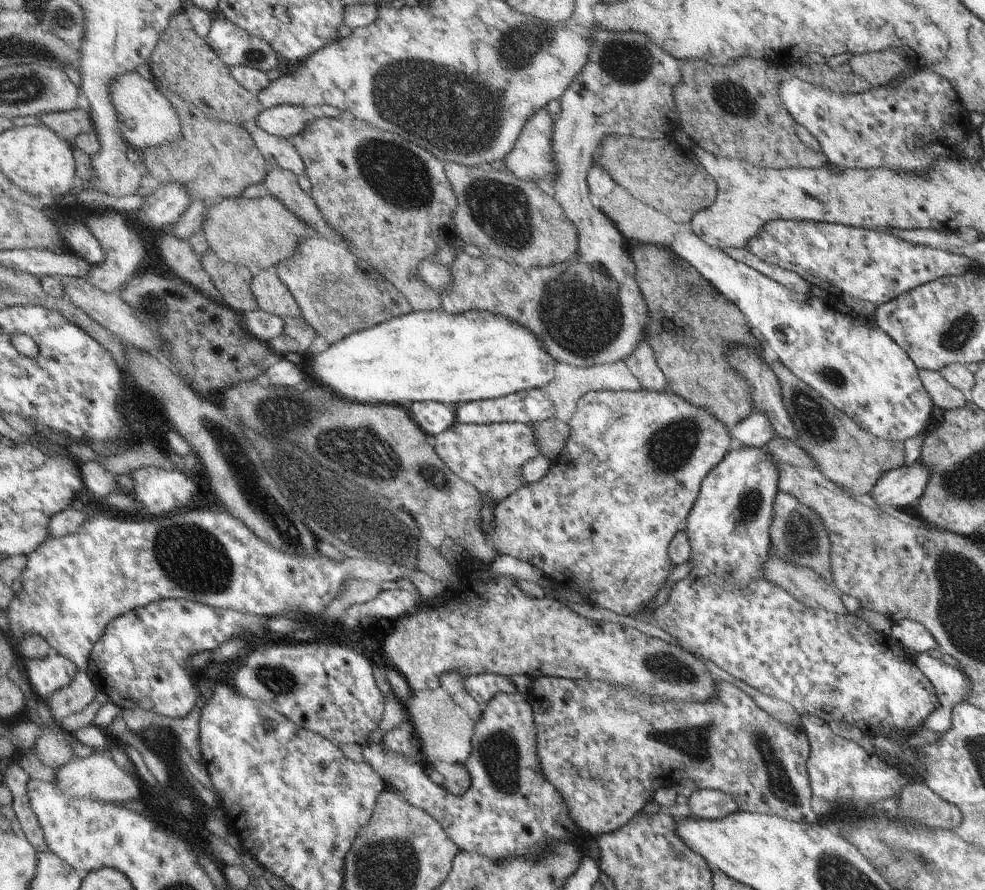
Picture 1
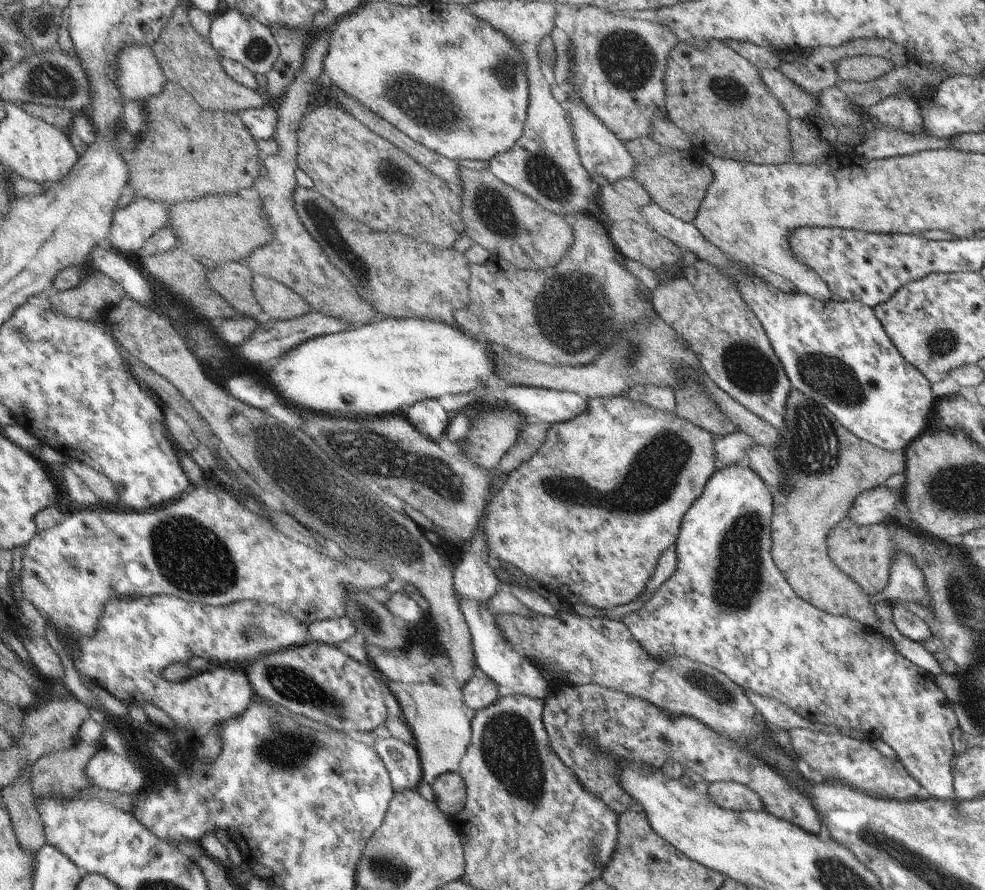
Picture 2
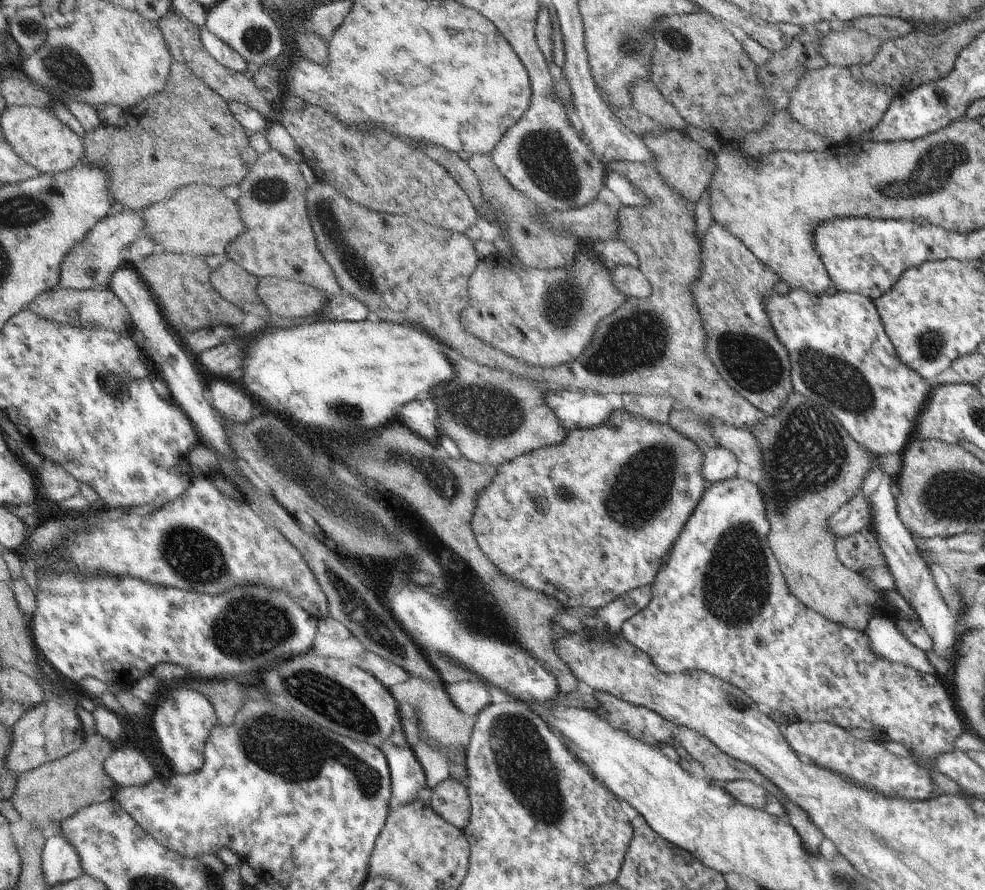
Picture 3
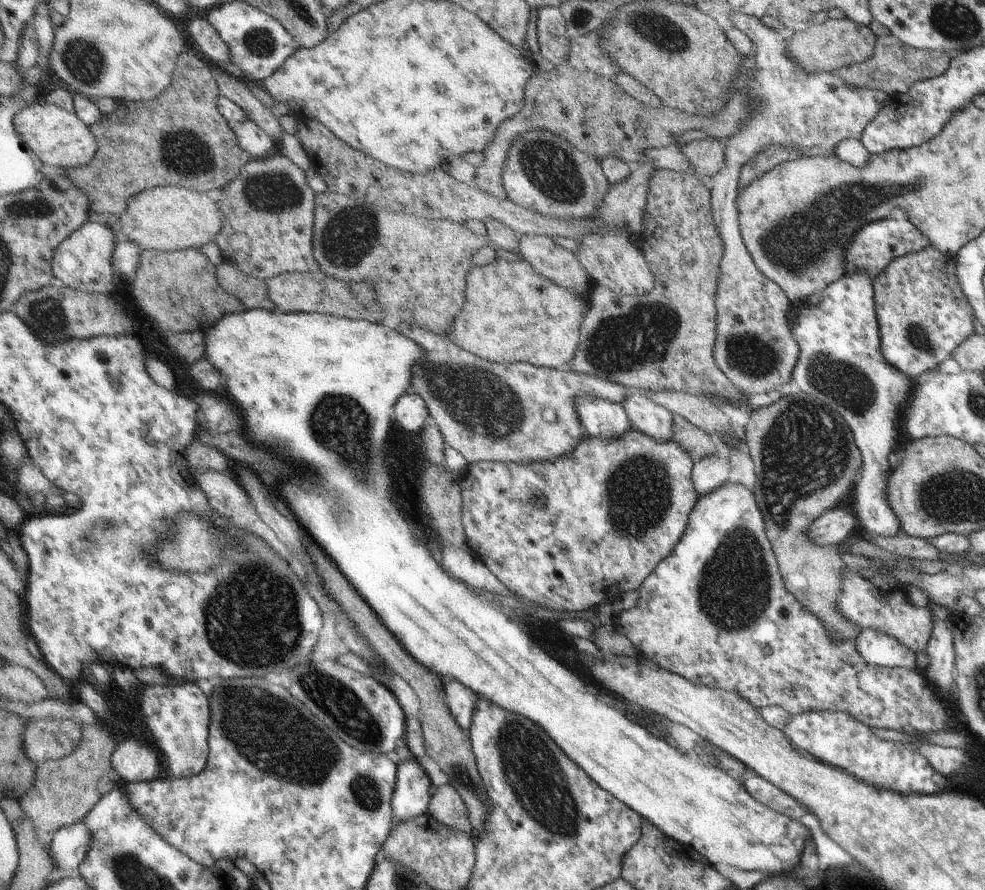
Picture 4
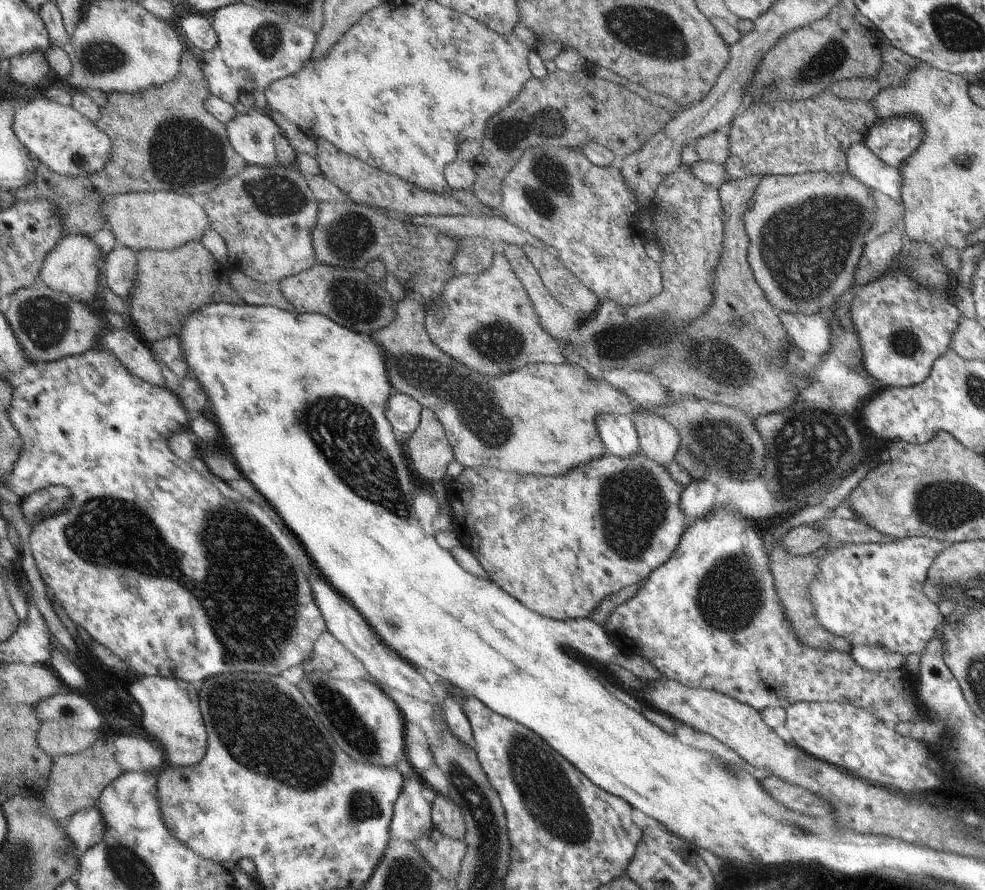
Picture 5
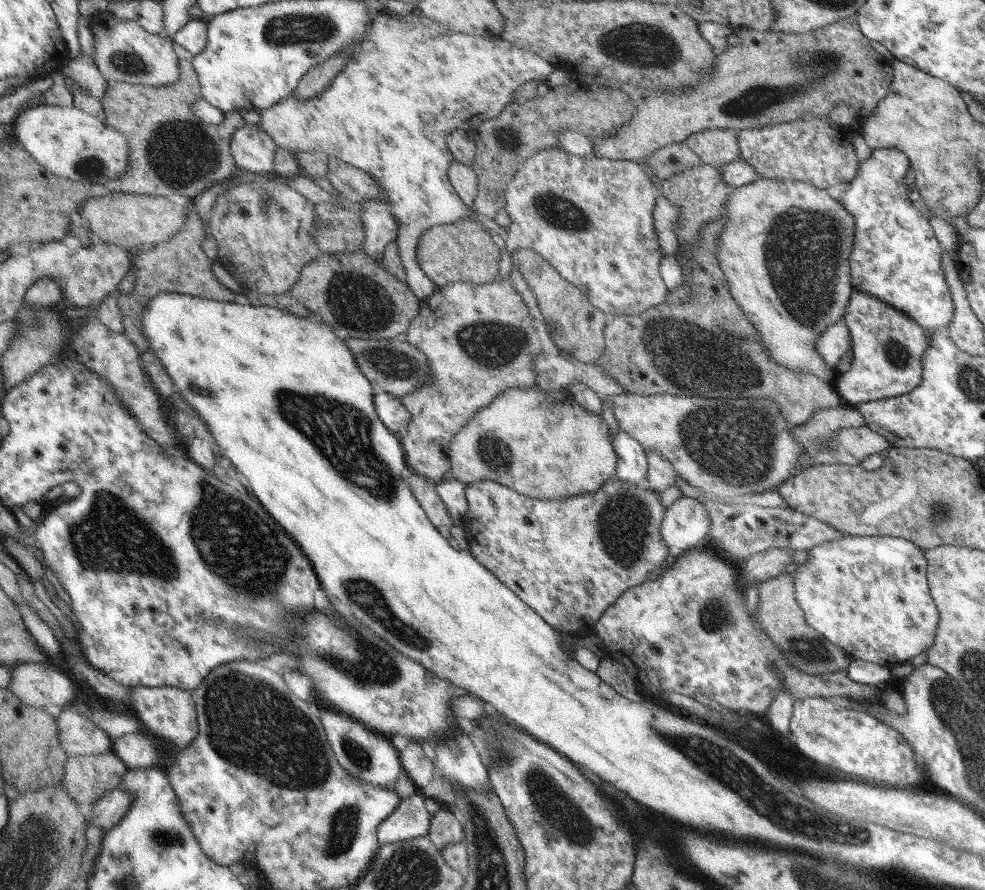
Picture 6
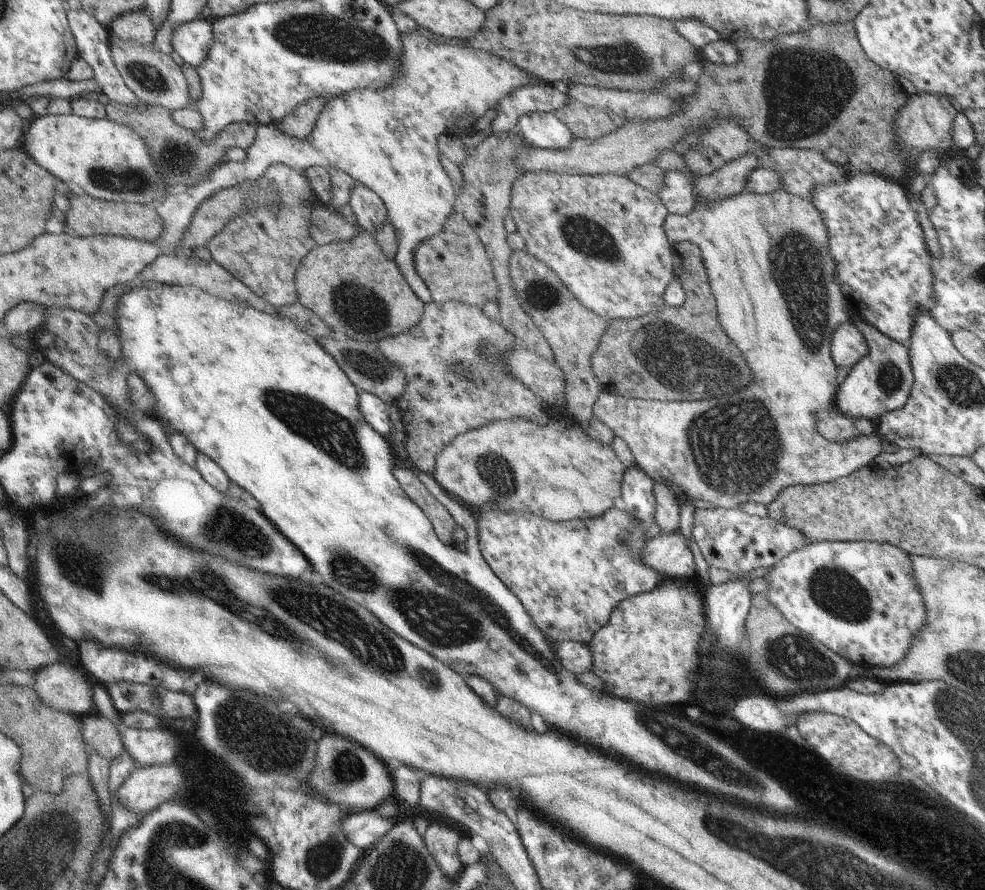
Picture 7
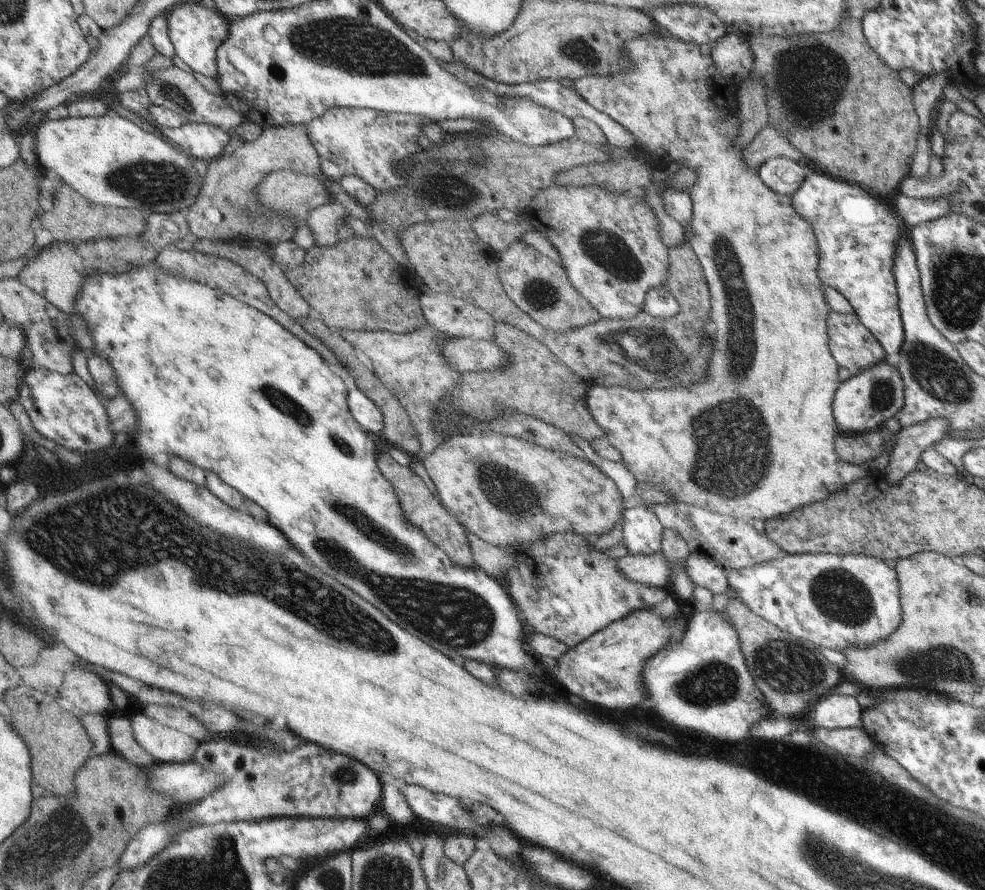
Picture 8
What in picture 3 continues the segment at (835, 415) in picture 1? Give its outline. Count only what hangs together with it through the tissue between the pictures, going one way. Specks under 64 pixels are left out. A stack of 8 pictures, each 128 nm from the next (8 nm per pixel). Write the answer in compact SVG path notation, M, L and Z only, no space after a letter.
M793 390L787 395L780 410L772 417L766 417L764 424L753 430L753 436L760 446L763 462L763 469L758 472L755 483L764 496L763 501L767 502L766 513L771 523L771 530L767 534L768 545L787 580L788 588L805 605L829 620L863 631L868 620L876 613L873 606L881 600L883 591L863 575L841 564L836 555L835 536L828 527L828 520L852 496L861 495L861 483L871 469L876 467L897 478L903 466L903 458L900 453L877 456L869 452L849 436L832 412Z

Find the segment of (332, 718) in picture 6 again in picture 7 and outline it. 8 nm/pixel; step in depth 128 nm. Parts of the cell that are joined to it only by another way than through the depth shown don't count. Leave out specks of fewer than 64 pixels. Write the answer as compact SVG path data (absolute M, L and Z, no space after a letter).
M327 734L319 746L319 772L311 776L311 788L317 790L325 800L337 803L346 811L371 811L383 798L394 792L393 781L387 774L387 766L381 758L363 750L361 746L345 740L339 734Z

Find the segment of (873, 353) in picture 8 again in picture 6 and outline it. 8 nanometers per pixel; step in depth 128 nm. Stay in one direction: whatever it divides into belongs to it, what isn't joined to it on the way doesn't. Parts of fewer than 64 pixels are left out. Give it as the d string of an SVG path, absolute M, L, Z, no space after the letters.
M837 320L835 323L829 323L815 338L816 352L834 368L847 352L847 338L849 338L847 327Z

